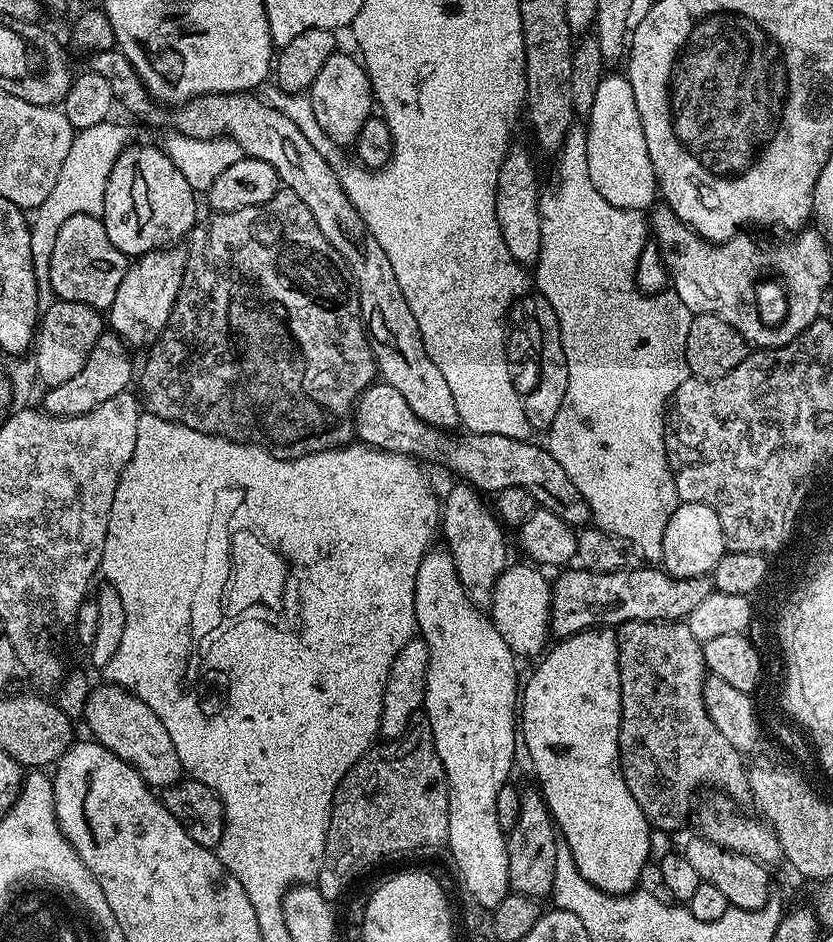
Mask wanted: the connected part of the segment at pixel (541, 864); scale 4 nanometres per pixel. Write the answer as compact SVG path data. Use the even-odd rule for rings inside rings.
M535 787L520 792L520 809L514 826L506 834L508 842L508 887L517 896L551 897L554 886L554 858L558 829L548 811L548 804Z

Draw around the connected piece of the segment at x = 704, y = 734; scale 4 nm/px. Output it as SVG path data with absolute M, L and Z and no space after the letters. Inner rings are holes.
M627 620L624 624L615 629L616 641L618 642L618 670L620 671L620 697L622 698L622 710L620 711L620 769L622 778L634 794L634 802L642 806L642 814L646 814L649 825L653 829L661 828L664 832L672 832L675 828L680 828L684 824L684 819L688 816L688 807L692 804L692 791L700 788L703 784L709 784L712 788L721 788L728 796L740 800L743 796L749 795L748 791L748 768L744 764L745 757L722 734L718 734L718 726L710 722L710 714L706 714L704 705L704 677L706 669L704 667L704 649L701 641L690 634L687 623L684 622L665 622L662 620L651 620L650 622L630 622Z

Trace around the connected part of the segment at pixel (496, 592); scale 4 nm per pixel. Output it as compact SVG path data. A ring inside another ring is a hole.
M528 562L523 563L509 563L496 580L492 591L490 619L498 634L506 638L506 646L510 646L513 654L520 658L539 657L550 640L548 615L552 605L552 585L549 577L544 577L545 573L539 567Z

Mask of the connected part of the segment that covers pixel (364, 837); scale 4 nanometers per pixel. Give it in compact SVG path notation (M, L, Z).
M423 711L414 714L411 726L397 740L369 748L346 778L342 778L334 808L322 866L314 881L326 901L336 902L359 872L374 867L379 860L432 856L439 848L447 849L450 838L448 779Z

